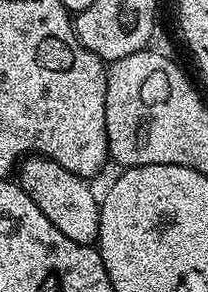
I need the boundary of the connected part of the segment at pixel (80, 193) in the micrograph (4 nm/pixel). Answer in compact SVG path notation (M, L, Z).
M27 156L17 167L17 181L23 191L41 208L49 220L61 232L61 236L69 236L69 240L77 240L77 244L95 246L99 241L99 203L91 191L92 183L85 178L78 178L69 168L61 168L52 158Z

